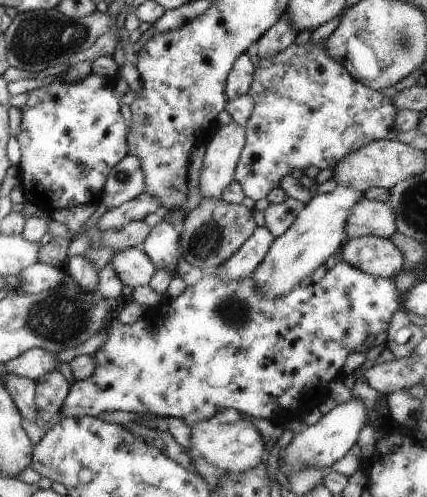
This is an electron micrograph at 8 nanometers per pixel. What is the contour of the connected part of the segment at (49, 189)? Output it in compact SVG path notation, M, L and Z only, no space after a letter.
M91 72L85 79L76 82L67 83L64 81L62 83L62 81L58 80L30 91L26 103L21 107L20 133L17 135L17 141L21 149L21 161L18 165L21 169L21 186L26 187L26 191L42 193L42 195L48 199L48 203L54 207L54 210L73 208L80 204L92 204L98 199L98 193L101 193L103 190L112 167L129 154L129 145L127 141L129 122L120 114L120 107L122 104L118 102L118 97L116 97L116 93L114 93L115 84L115 78L99 75L94 72Z

